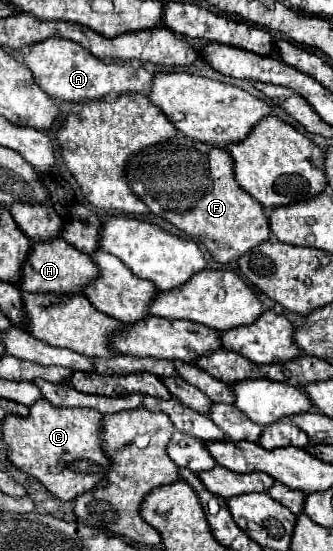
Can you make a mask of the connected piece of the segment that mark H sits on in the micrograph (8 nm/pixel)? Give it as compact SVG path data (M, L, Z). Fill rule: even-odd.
M63 238L53 240L53 244L33 244L29 252L29 260L25 262L23 268L23 278L19 288L27 292L47 292L47 294L81 294L83 288L91 282L97 280L97 264L71 244L67 244Z

